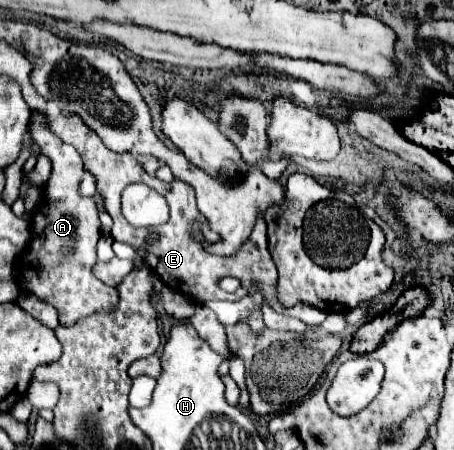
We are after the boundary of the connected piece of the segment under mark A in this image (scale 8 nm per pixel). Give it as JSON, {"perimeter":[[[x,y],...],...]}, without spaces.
{"perimeter":[[[33,112],[29,124],[41,152],[51,158],[52,172],[43,188],[41,206],[31,216],[33,244],[39,244],[39,248],[33,270],[35,276],[29,278],[27,290],[41,302],[51,304],[59,312],[61,324],[75,324],[79,316],[87,316],[99,308],[113,308],[117,302],[117,288],[111,288],[93,276],[101,222],[93,198],[81,198],[77,194],[77,186],[85,173],[79,152],[47,130],[47,118],[41,112]]]}

